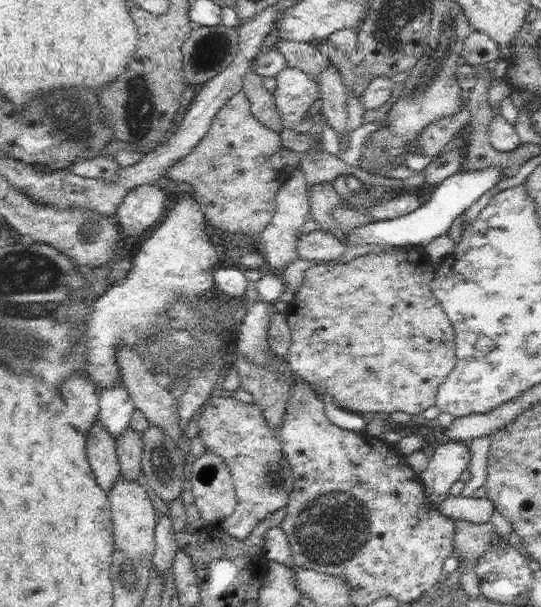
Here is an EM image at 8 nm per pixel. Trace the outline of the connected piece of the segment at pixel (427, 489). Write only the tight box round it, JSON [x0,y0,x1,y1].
[419,440,471,509]

